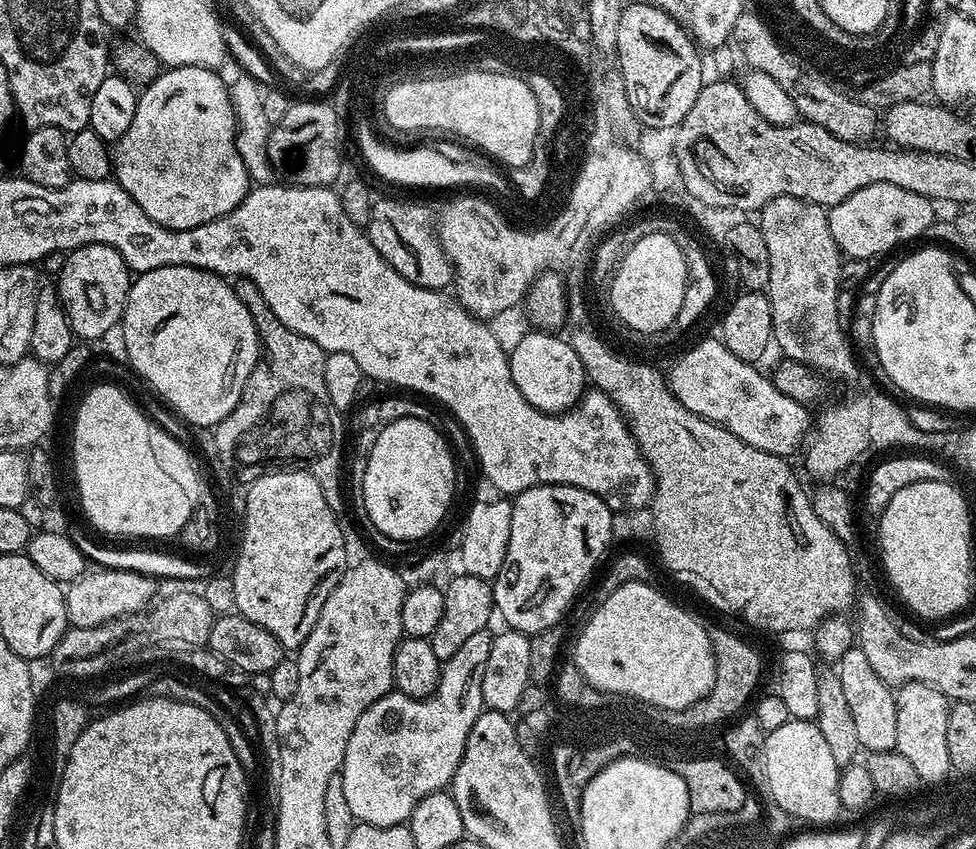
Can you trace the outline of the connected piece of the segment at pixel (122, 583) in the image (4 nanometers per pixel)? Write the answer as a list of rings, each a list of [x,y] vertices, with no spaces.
[[[85,571],[83,576],[67,585],[64,601],[68,611],[68,623],[71,627],[81,628],[82,626],[110,624],[112,621],[127,617],[129,614],[143,613],[157,599],[156,586],[158,584],[151,576],[127,571],[94,571],[96,572]]]

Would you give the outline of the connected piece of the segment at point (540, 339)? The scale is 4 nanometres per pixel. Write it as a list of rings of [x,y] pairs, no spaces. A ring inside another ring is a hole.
[[[532,330],[529,333],[529,336],[524,336],[517,342],[516,349],[511,349],[508,357],[512,381],[516,383],[518,390],[522,390],[522,394],[526,398],[526,402],[530,402],[530,406],[543,412],[557,414],[567,412],[568,409],[574,408],[580,403],[580,398],[586,391],[586,377],[582,362],[578,358],[578,354],[574,354],[571,343],[567,339],[559,340],[559,335],[543,330]]]

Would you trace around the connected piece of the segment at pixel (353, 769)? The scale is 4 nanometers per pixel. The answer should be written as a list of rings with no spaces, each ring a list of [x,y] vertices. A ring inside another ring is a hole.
[[[488,630],[473,634],[462,645],[462,650],[454,654],[454,658],[443,661],[440,682],[431,696],[417,698],[393,691],[374,702],[374,706],[370,706],[370,710],[366,710],[366,714],[358,718],[358,726],[354,726],[350,742],[346,742],[344,767],[338,773],[342,790],[350,802],[353,821],[379,828],[404,824],[411,821],[412,812],[422,798],[435,792],[443,792],[451,785],[464,757],[470,730],[474,722],[478,722],[480,713],[485,711],[482,694],[473,688],[480,673],[484,671],[486,658],[490,658],[492,637],[493,633]]]

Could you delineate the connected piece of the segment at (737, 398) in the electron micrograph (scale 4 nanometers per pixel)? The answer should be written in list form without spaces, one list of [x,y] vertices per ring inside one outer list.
[[[701,339],[693,351],[676,361],[672,376],[670,372],[670,387],[691,412],[729,428],[742,442],[758,446],[758,450],[785,458],[791,457],[791,452],[801,451],[810,432],[809,409],[794,402],[794,398],[786,398],[767,375],[759,372],[756,364],[747,364],[730,354],[719,339]]]

